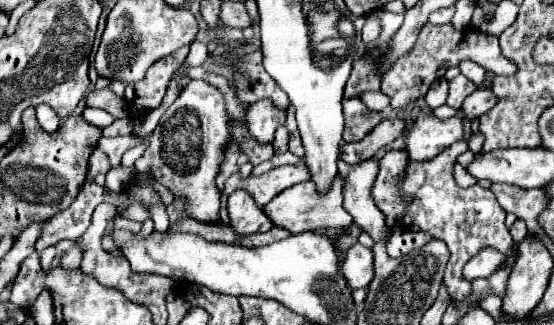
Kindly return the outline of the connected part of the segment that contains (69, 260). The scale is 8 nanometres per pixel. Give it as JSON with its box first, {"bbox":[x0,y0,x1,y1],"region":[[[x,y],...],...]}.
{"bbox":[60,240,84,270],"region":[[[76,240],[76,244],[66,252],[66,256],[62,256],[60,266],[68,268],[68,270],[78,268],[78,264],[82,262],[82,254],[84,254],[84,250],[82,250],[82,242],[78,242],[78,240]]]}

